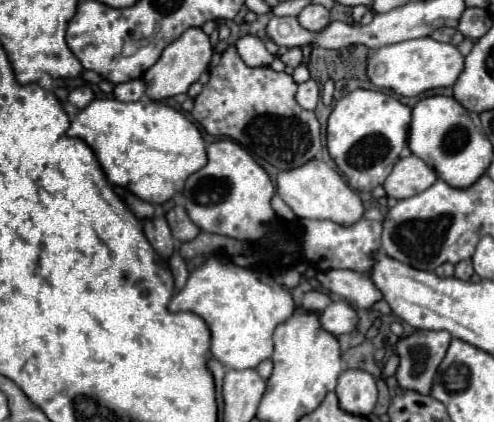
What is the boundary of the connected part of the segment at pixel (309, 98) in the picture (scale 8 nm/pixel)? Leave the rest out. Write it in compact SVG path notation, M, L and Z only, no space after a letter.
M313 79L301 83L299 89L297 89L295 99L297 99L297 103L299 103L303 109L313 111L313 109L317 107L317 101L319 101L319 87L317 87L317 83L315 83Z

